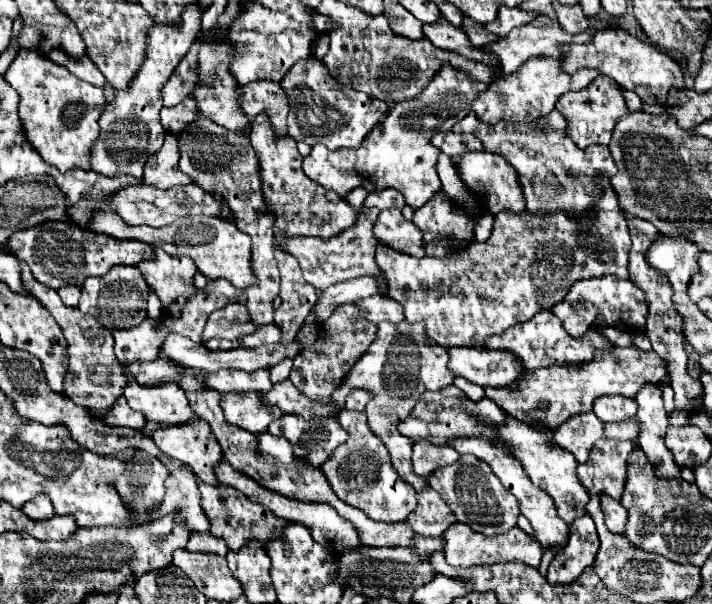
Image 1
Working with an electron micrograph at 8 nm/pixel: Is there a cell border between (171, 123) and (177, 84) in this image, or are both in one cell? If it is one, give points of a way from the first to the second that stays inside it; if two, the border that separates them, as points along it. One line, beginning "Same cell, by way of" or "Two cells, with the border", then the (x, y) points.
Two cells, with the border (163, 106), (169, 108), (174, 107), (180, 104), (183, 100), (187, 99), (191, 95)

